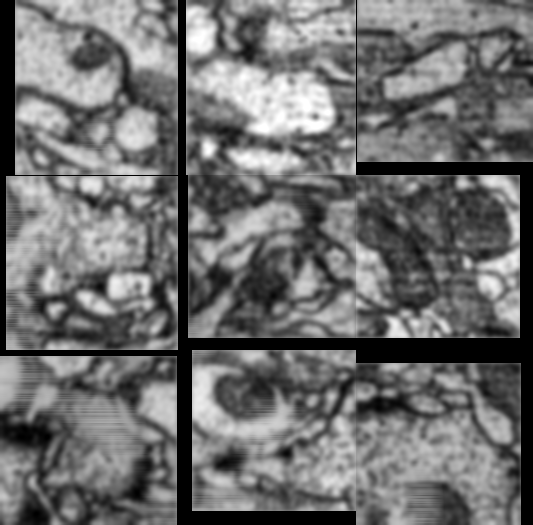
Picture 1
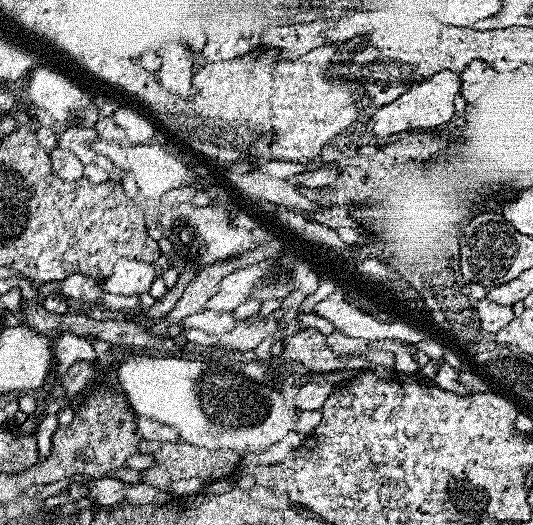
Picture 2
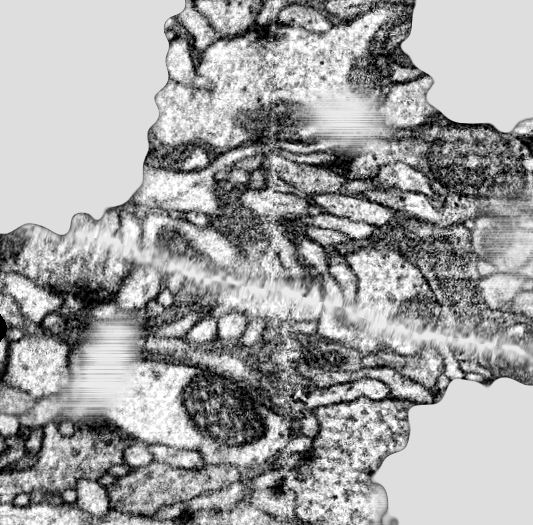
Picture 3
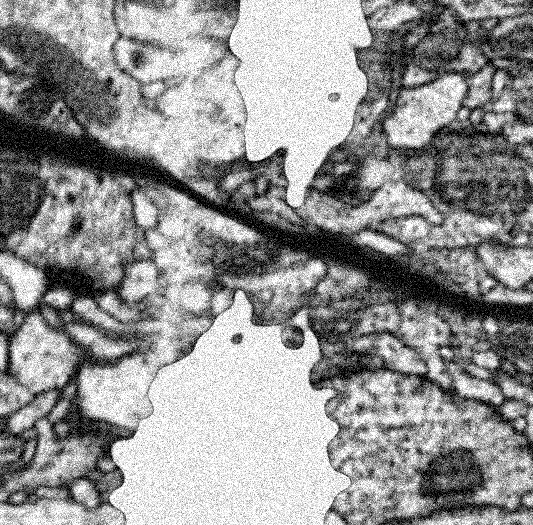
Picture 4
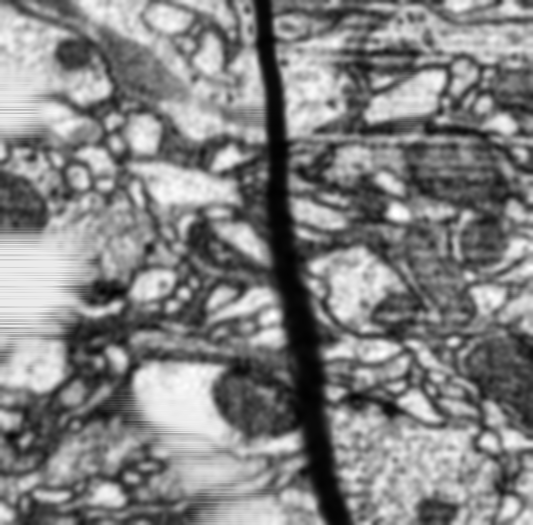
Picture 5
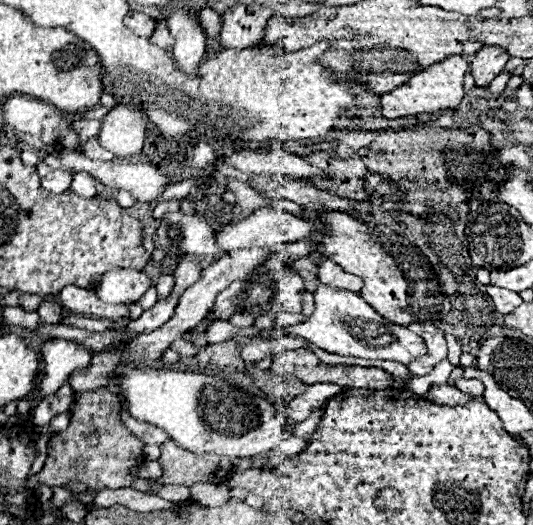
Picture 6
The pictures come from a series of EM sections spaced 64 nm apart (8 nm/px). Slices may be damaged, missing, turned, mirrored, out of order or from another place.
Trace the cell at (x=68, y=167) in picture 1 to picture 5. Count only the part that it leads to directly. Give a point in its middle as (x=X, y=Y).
(x=78, y=177)

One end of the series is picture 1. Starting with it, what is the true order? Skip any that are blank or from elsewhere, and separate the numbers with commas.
1, 6, 2, 5, 3, 4

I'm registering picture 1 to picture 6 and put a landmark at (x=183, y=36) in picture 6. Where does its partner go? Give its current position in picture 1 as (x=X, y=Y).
(x=191, y=35)

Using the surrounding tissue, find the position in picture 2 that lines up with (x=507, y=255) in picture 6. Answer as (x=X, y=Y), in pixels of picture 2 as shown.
(x=498, y=268)

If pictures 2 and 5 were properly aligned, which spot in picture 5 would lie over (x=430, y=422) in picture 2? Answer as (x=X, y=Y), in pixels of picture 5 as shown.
(x=390, y=439)

